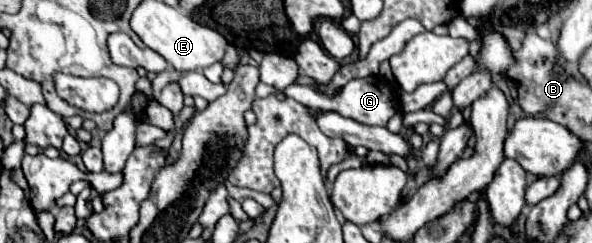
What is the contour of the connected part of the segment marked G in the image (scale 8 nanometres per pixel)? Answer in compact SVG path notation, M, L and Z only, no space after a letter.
M373 75L373 77L365 77L365 79L353 79L335 97L325 97L325 95L317 93L313 87L307 87L307 85L289 85L283 93L287 97L293 97L295 101L311 107L311 109L337 111L343 117L355 119L355 121L365 123L365 125L381 125L381 127L385 127L387 121L397 113L397 97L395 97L391 85L381 75Z

